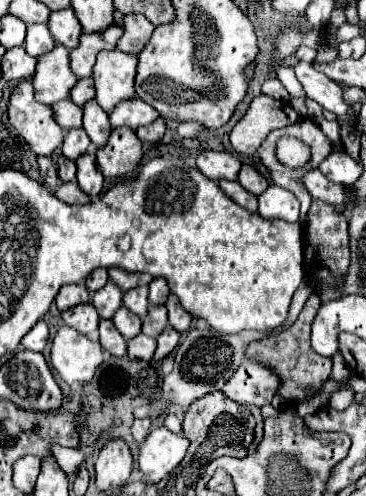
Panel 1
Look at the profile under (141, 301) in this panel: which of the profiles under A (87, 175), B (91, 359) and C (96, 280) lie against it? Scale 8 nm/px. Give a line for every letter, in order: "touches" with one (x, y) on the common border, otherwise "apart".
A: apart
B: apart
C: apart

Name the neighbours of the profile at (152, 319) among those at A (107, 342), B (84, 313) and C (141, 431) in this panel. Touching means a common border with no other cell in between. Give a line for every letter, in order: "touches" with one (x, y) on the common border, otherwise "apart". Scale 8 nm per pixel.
A: apart
B: apart
C: apart

